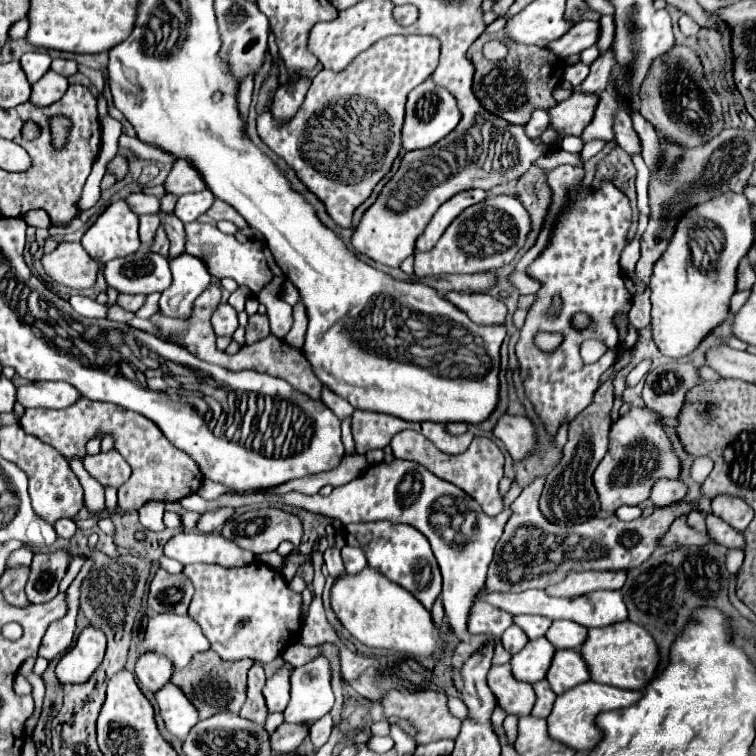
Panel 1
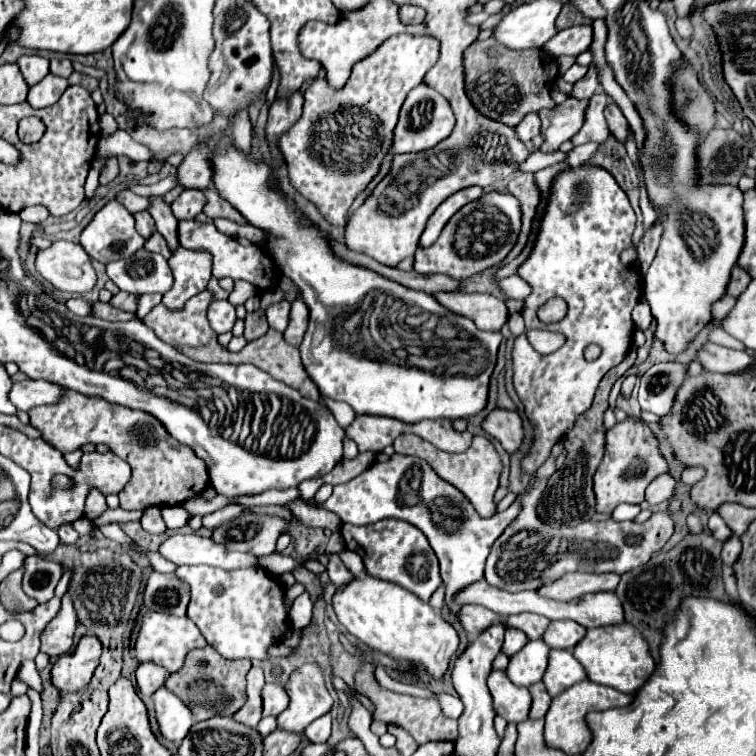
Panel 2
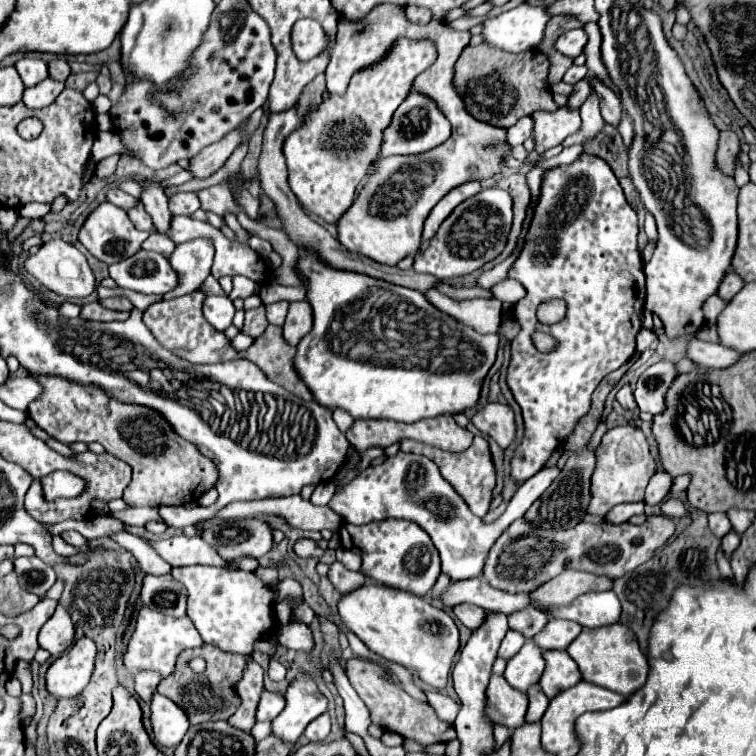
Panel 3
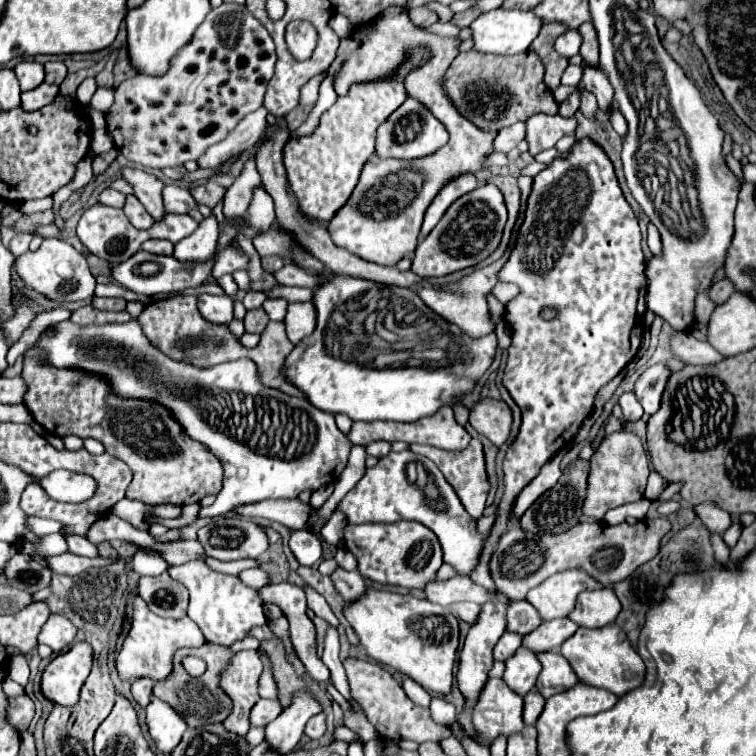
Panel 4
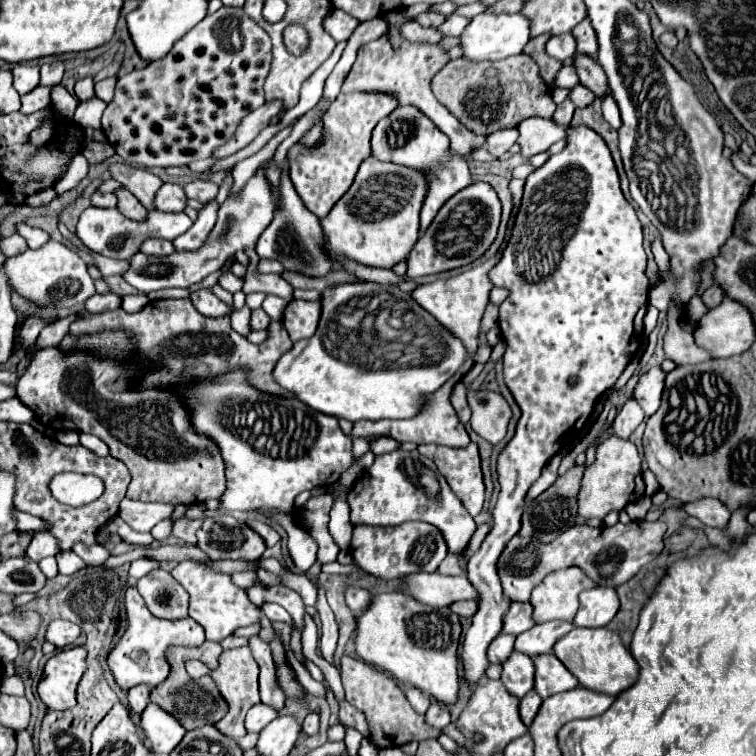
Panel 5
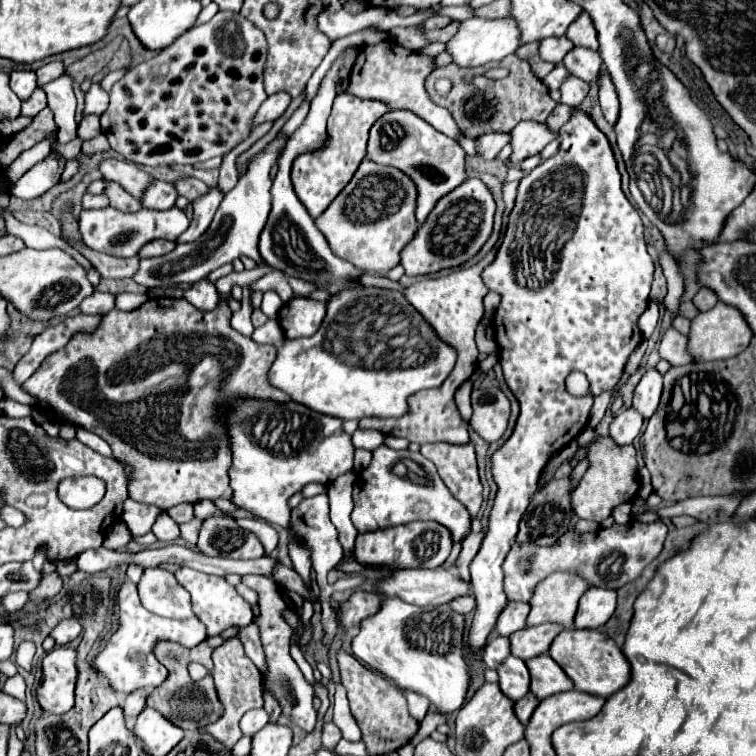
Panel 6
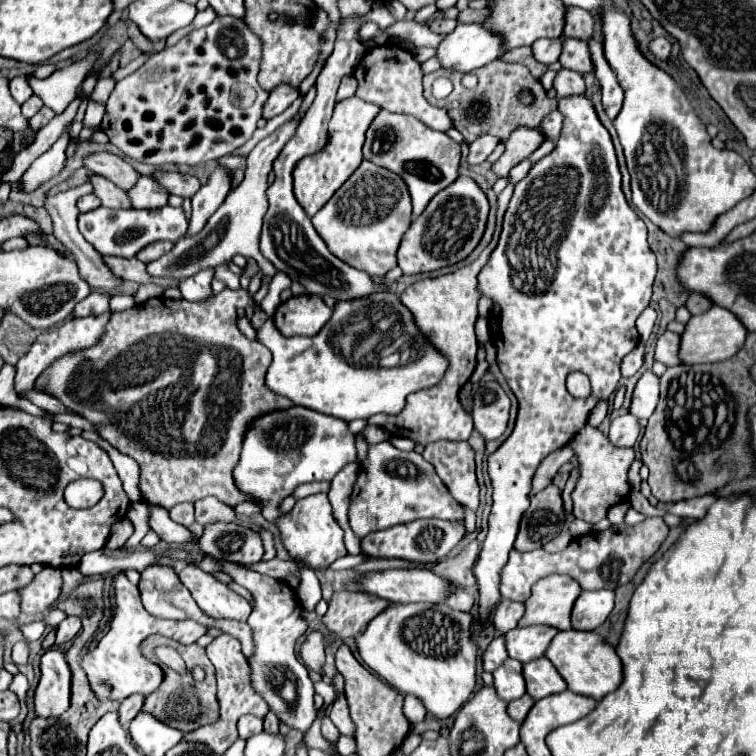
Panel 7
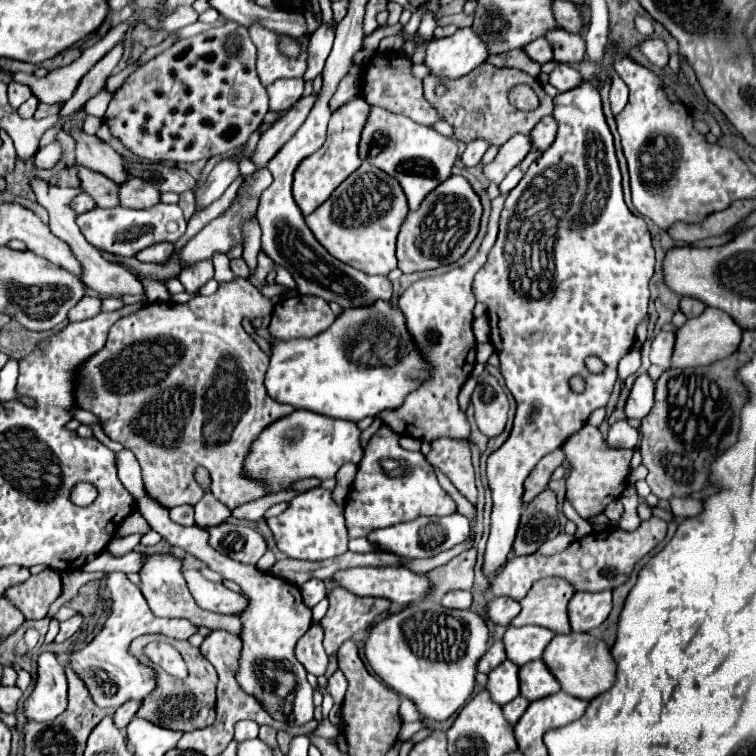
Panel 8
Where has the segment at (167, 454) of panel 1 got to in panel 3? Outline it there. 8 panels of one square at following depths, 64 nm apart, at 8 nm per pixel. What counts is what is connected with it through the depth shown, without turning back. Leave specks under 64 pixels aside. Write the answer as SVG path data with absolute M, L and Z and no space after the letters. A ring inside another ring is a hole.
M30 376L42 386L42 394L30 402L28 416L42 430L64 444L100 442L106 452L132 466L134 476L122 496L130 506L182 506L198 502L204 492L216 486L218 466L214 460L178 436L154 408L122 404L98 386L84 386L62 376Z

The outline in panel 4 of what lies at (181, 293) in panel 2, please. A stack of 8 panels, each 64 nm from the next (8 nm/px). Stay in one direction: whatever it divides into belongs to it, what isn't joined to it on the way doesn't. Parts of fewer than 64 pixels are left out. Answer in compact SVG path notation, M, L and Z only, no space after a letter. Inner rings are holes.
M210 214L198 224L198 228L190 236L174 244L174 256L178 260L206 260L214 252L216 236L218 236L218 220L214 214Z

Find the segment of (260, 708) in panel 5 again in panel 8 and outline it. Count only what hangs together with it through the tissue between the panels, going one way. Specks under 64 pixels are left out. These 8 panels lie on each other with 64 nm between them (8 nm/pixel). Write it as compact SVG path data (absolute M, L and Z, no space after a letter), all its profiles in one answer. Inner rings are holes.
M240 720L236 724L236 732L234 732L234 740L242 742L242 740L250 740L258 736L258 724L252 720Z

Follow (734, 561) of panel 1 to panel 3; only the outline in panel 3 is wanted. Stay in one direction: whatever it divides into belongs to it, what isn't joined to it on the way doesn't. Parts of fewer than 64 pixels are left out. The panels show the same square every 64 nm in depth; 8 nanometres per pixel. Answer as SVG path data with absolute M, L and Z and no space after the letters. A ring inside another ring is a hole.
M730 530L730 532L722 538L722 550L726 552L726 556L730 556L732 550L734 550L738 544L740 544L740 536L734 534L734 530Z

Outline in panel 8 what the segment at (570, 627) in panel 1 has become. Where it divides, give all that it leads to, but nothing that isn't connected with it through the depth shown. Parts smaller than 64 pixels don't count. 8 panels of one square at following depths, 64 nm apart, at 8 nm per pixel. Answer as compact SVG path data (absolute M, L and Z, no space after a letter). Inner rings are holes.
M508 626L504 634L504 648L508 660L522 666L532 660L538 660L546 648L546 644L554 638L552 630L540 626Z

